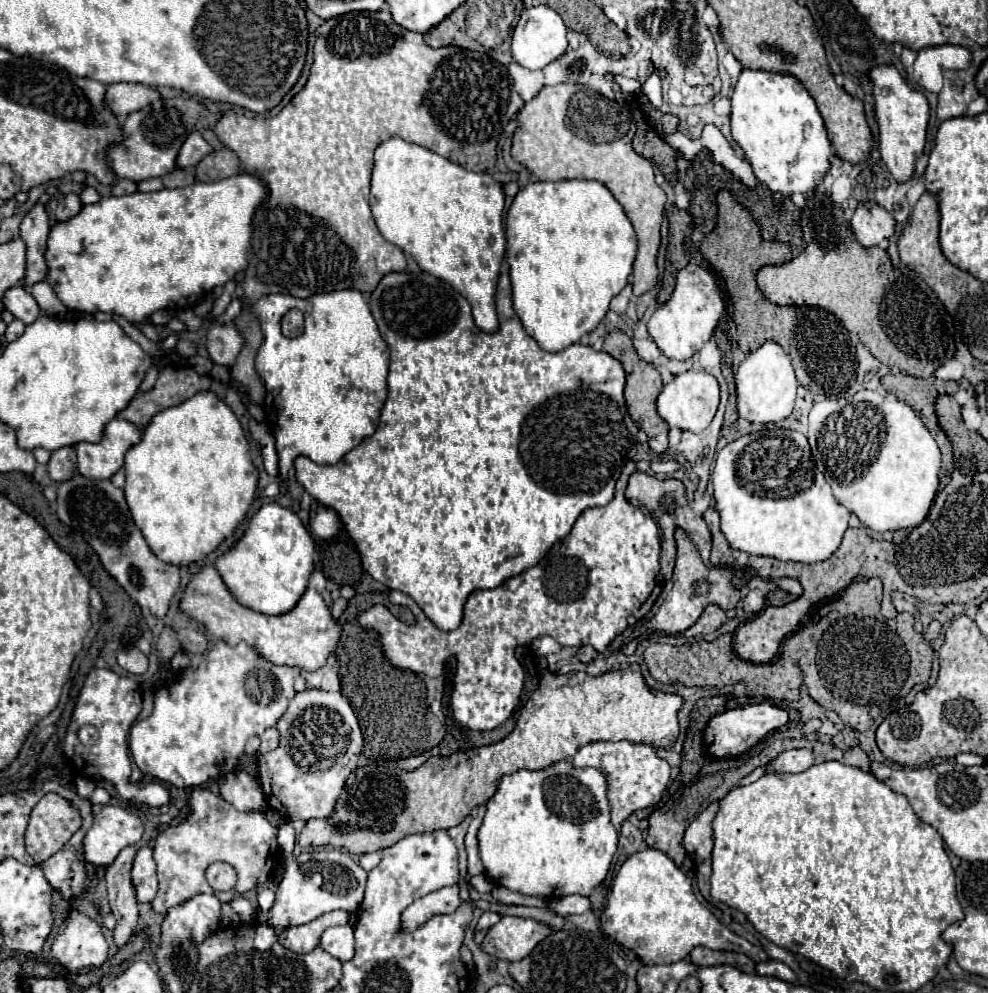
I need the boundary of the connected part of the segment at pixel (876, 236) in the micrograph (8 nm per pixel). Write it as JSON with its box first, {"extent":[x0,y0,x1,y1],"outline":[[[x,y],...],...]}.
{"extent":[851,201,895,247],"outline":[[[865,201],[855,209],[851,229],[863,247],[873,247],[895,233],[895,219],[885,207],[877,205],[875,201]]]}

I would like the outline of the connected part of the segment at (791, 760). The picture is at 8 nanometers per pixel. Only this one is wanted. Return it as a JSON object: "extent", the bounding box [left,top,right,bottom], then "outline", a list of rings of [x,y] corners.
{"extent":[773,749,815,773],"outline":[[[793,749],[793,751],[783,751],[773,761],[773,769],[777,773],[801,773],[801,771],[809,769],[813,763],[815,763],[815,759],[809,749]]]}

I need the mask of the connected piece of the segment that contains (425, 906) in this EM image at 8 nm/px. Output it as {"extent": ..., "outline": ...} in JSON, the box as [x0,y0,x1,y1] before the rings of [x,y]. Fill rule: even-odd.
{"extent":[401,885,461,931],"outline":[[[449,885],[441,887],[417,901],[413,901],[401,917],[401,929],[403,931],[415,931],[421,925],[425,925],[433,915],[439,913],[453,913],[461,905],[459,897],[459,885]]]}

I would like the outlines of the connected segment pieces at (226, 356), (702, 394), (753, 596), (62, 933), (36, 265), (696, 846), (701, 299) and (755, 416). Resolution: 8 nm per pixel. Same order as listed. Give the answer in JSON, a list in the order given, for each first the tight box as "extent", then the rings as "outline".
[{"extent":[207,323,243,367],"outline":[[[213,323],[211,325],[207,333],[207,351],[217,365],[231,367],[241,347],[243,347],[243,339],[233,323],[229,325]]]},{"extent":[657,371,719,433],"outline":[[[685,371],[681,375],[675,375],[671,383],[667,383],[657,397],[657,413],[667,421],[671,427],[679,427],[683,431],[699,433],[703,431],[711,419],[715,417],[719,405],[719,383],[713,375],[703,371]]]},{"extent":[743,589,765,615],"outline":[[[759,589],[749,591],[747,597],[743,599],[743,611],[745,611],[747,615],[753,615],[753,613],[761,611],[763,607],[765,607],[765,595],[763,595],[763,591],[759,591]]]},{"extent":[51,911,107,973],"outline":[[[73,911],[61,925],[51,953],[71,973],[87,967],[101,967],[107,961],[101,927],[77,911]]]},{"extent":[19,203,49,289],"outline":[[[35,203],[33,209],[23,217],[19,231],[21,239],[27,245],[27,277],[25,277],[25,289],[27,289],[37,281],[43,281],[47,275],[45,247],[49,237],[49,219],[41,203]]]},{"extent":[683,801,717,863],"outline":[[[717,801],[711,803],[695,821],[691,821],[691,825],[685,831],[683,837],[683,845],[687,849],[687,855],[695,861],[695,863],[703,863],[705,859],[711,857],[713,851],[713,817],[717,813]]]},{"extent":[647,263,725,361],"outline":[[[689,263],[683,269],[679,269],[677,285],[671,299],[653,313],[653,317],[647,323],[647,329],[653,341],[657,343],[657,347],[669,359],[685,361],[685,359],[691,359],[711,339],[723,311],[725,311],[723,299],[711,273],[701,269],[699,265]]]},{"extent":[735,341,799,423],"outline":[[[765,341],[755,351],[747,353],[745,361],[735,373],[737,383],[737,411],[739,417],[751,423],[777,423],[791,415],[795,405],[795,391],[799,381],[795,377],[789,355],[775,341]]]}]

